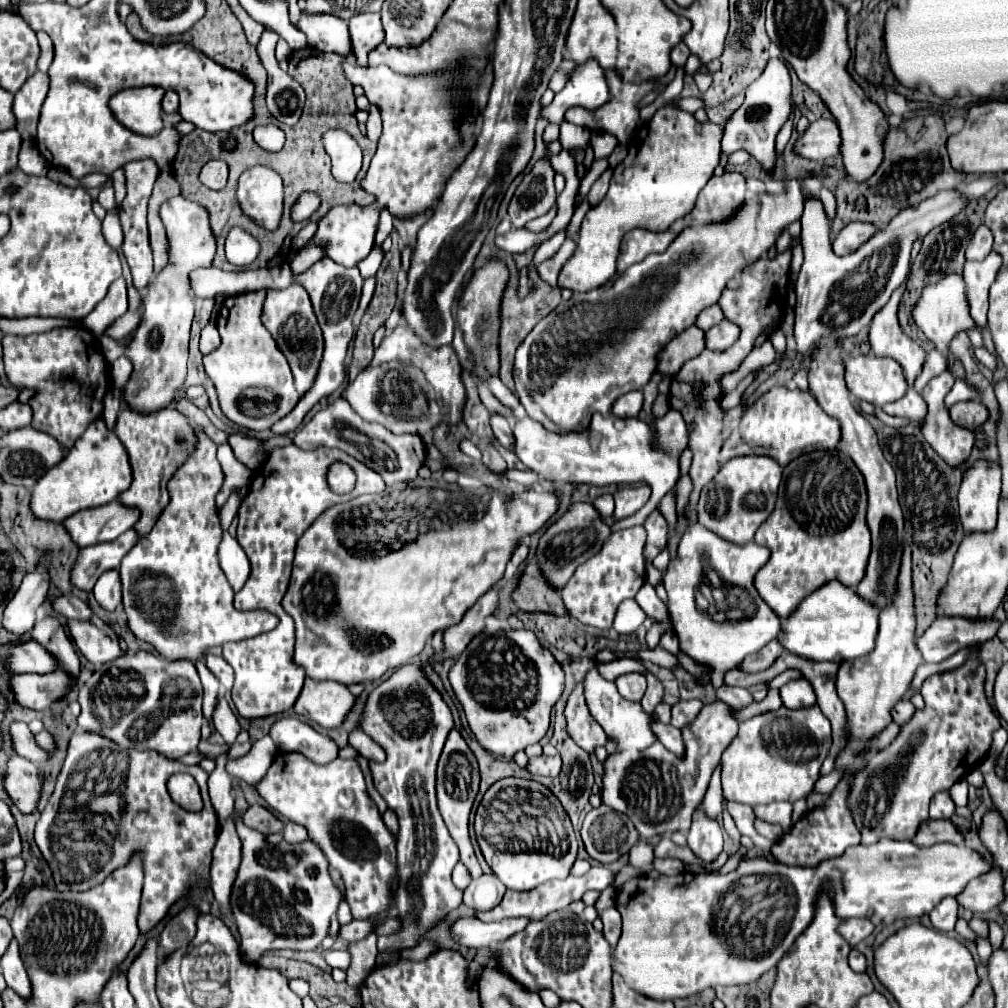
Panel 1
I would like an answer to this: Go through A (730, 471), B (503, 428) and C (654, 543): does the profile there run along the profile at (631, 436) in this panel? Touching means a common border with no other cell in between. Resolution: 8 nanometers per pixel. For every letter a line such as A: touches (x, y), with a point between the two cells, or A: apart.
A: apart
B: touches (513, 436)
C: touches (647, 516)

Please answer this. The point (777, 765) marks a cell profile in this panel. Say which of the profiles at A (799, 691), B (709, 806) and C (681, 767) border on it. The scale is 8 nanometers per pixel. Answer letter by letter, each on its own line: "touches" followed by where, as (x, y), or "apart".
A: touches (798, 708)
B: touches (721, 780)
C: touches (730, 742)

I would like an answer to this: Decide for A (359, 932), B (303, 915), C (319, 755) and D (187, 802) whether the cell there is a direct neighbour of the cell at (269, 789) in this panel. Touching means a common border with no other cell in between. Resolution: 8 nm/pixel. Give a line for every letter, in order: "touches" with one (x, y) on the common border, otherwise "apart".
A: touches (360, 919)
B: touches (321, 850)
C: touches (308, 758)
D: apart

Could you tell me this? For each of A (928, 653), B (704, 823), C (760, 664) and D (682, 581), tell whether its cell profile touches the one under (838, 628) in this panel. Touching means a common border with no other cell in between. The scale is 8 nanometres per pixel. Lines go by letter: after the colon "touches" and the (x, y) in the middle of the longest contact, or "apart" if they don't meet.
A: apart
B: apart
C: touches (781, 645)
D: touches (780, 629)

